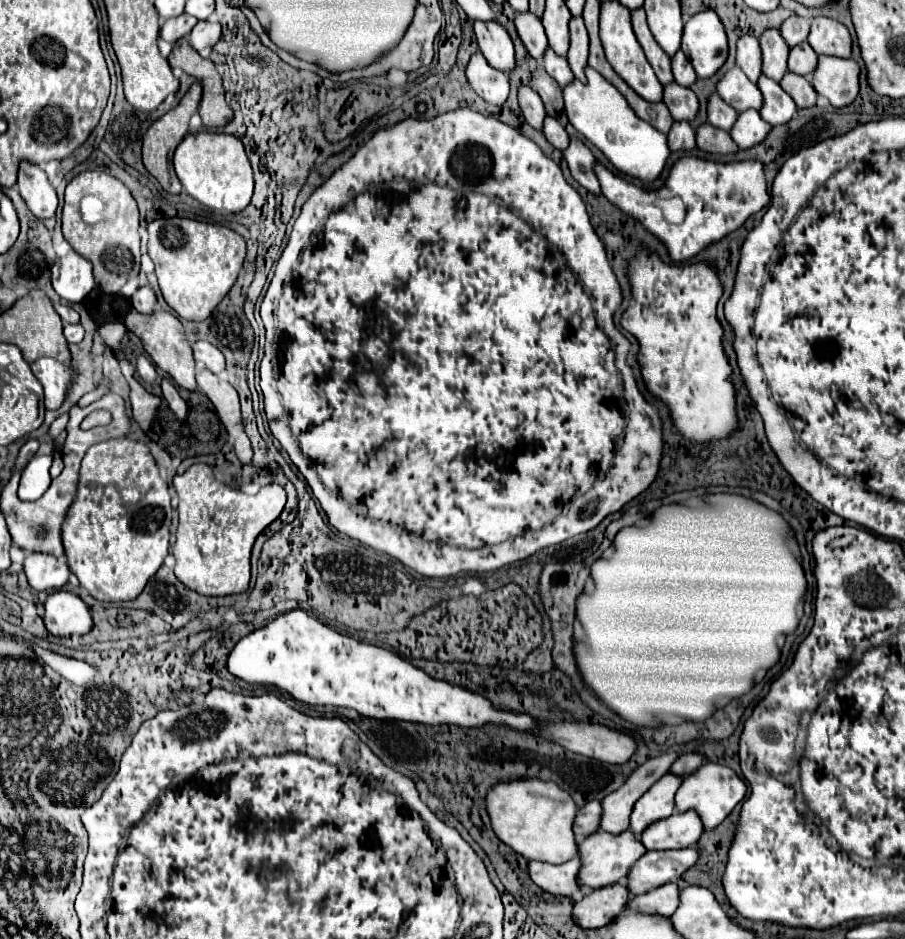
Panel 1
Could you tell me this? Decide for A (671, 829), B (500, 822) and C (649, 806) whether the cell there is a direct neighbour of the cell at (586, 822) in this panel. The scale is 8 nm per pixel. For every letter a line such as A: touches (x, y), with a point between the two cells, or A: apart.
A: apart
B: touches (572, 823)
C: apart

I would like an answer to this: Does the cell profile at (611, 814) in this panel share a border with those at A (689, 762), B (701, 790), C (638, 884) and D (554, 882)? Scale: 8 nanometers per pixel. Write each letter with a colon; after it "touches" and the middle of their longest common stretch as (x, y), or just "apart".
A: touches (672, 763)
B: apart
C: apart
D: apart

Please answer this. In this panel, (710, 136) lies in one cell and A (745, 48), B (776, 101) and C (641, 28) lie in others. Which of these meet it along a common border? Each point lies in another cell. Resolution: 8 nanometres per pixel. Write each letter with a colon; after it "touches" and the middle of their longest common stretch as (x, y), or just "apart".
A: apart
B: apart
C: apart

